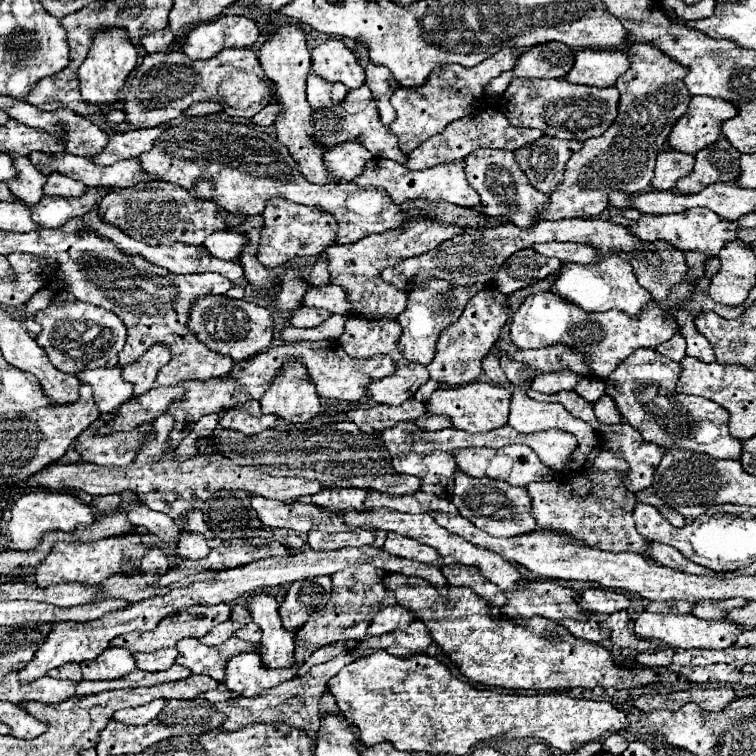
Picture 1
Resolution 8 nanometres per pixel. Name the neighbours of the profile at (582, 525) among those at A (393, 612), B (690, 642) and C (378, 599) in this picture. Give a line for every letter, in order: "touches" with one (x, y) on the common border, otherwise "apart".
A: apart
B: apart
C: apart

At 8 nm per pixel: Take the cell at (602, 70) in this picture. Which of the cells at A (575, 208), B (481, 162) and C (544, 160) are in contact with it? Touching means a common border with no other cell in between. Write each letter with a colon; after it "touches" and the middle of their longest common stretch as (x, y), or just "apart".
A: touches (626, 69)
B: apart
C: apart

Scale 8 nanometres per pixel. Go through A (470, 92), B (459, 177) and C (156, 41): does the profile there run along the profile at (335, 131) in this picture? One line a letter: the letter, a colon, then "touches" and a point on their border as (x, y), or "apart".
A: touches (397, 141)
B: touches (389, 159)
C: apart

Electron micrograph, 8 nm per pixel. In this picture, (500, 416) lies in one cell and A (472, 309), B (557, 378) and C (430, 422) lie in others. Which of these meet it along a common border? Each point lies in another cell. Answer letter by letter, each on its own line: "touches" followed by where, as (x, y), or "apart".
A: touches (457, 385)
B: apart
C: touches (441, 414)

